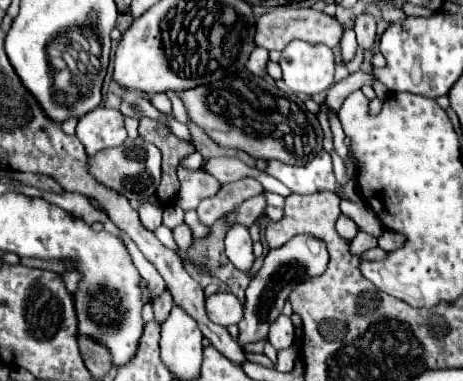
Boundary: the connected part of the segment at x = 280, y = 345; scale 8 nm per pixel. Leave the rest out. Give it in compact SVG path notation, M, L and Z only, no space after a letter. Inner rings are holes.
M280 315L272 325L270 325L270 333L268 333L268 341L276 347L276 349L284 349L288 345L292 345L294 341L294 325L286 315Z

